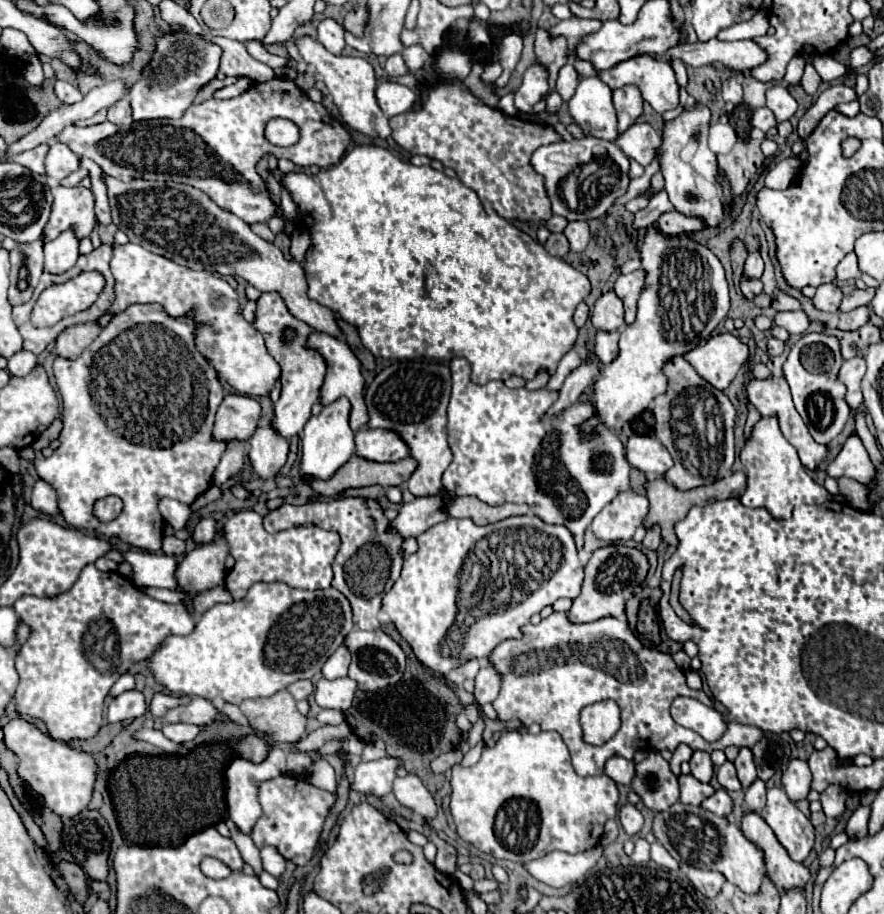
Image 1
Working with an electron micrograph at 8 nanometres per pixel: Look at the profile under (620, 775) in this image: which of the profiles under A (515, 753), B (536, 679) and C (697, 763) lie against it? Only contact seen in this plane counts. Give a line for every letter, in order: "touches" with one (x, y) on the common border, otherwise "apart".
A: touches (610, 778)
B: touches (613, 756)
C: apart

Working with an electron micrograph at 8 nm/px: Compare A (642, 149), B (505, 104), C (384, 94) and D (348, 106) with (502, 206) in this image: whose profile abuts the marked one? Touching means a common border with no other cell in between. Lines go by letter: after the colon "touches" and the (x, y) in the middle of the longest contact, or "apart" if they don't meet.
A: apart
B: touches (506, 114)
C: touches (400, 114)
D: touches (390, 126)

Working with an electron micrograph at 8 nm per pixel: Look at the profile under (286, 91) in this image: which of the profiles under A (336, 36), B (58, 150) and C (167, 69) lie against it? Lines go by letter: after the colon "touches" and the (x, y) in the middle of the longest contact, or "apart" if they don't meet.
A: apart
B: touches (68, 148)
C: touches (164, 118)

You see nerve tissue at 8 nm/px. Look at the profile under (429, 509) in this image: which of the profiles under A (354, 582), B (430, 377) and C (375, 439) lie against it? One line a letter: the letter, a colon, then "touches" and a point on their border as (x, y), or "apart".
A: touches (393, 533)
B: touches (428, 497)
C: apart

